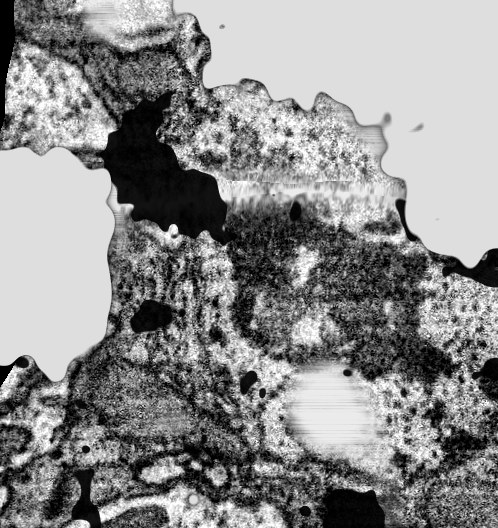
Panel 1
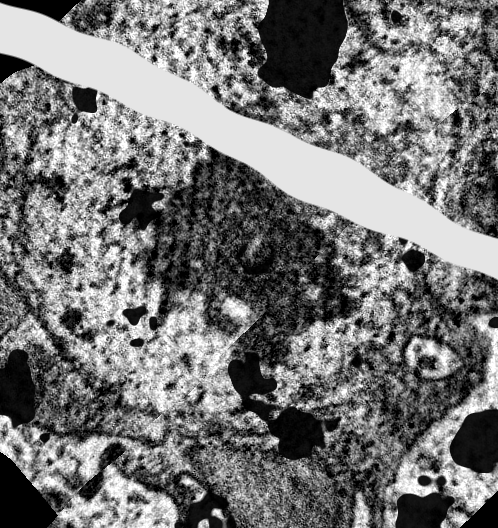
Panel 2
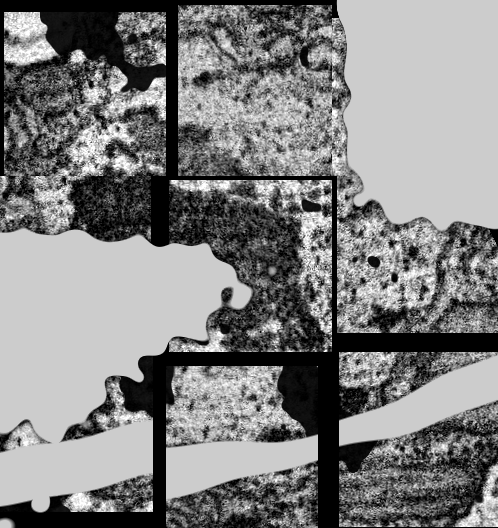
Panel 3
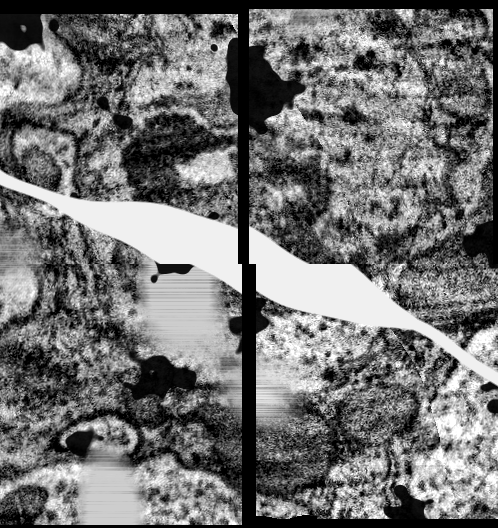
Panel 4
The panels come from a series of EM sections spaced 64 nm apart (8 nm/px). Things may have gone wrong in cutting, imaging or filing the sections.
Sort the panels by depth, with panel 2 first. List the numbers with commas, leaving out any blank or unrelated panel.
2, 3, 1, 4

